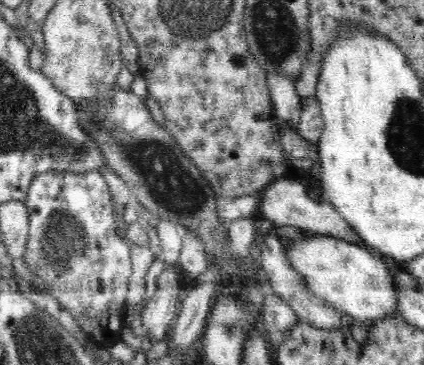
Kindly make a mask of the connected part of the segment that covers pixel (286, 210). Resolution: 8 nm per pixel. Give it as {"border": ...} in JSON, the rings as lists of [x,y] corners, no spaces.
{"border":[[[281,178],[270,183],[260,194],[256,215],[270,220],[275,226],[297,227],[311,233],[330,235],[350,243],[361,244],[357,233],[347,224],[330,201],[315,197],[306,184],[290,179]]]}

